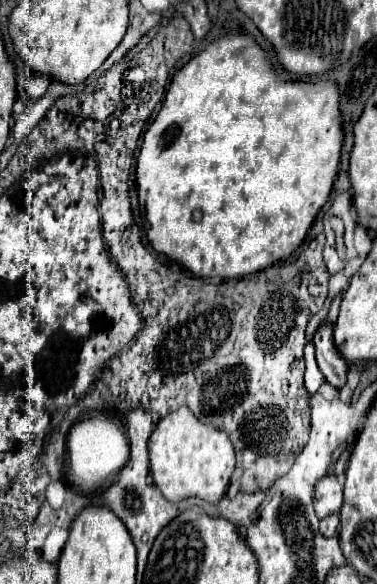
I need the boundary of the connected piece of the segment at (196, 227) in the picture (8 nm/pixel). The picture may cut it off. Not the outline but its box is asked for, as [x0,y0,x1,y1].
[136,33,342,279]

